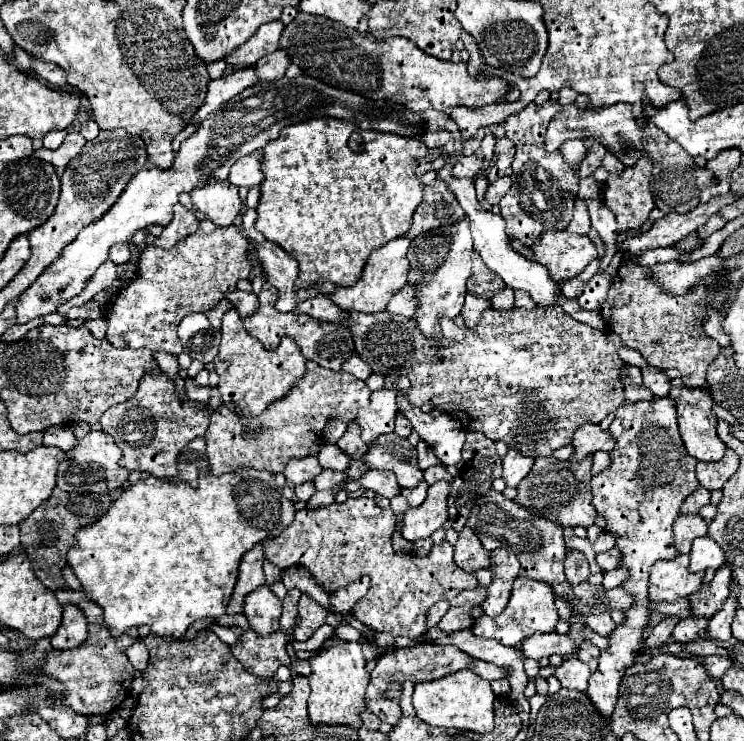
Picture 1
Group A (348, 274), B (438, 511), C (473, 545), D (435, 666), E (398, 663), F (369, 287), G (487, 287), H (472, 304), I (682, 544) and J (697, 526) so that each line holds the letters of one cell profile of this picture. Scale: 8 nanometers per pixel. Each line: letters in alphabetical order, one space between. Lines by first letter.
A
B
C
D E
F
G
H
I J

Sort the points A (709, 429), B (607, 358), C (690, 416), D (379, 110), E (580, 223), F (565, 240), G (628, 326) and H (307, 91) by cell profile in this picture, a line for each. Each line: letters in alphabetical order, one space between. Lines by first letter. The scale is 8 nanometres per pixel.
A C
B
D H
E
F
G

